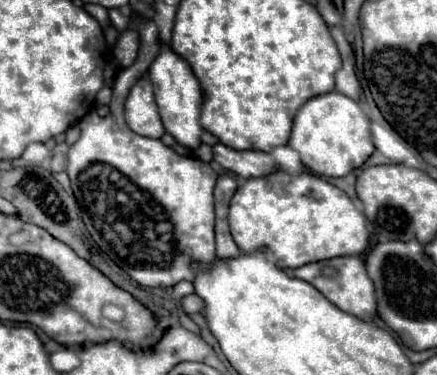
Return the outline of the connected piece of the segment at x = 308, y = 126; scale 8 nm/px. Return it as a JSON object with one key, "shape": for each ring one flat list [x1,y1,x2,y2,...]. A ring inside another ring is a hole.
{"shape":[[325,93,309,99,293,121,289,147,301,155,301,163,321,177,345,177,361,167,375,151,371,139,369,117,361,111,359,103,337,93]]}

